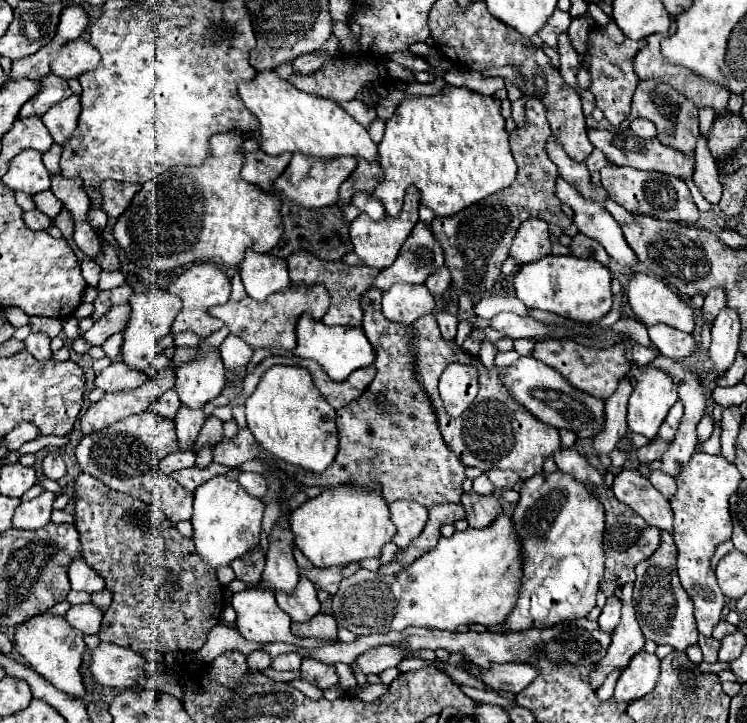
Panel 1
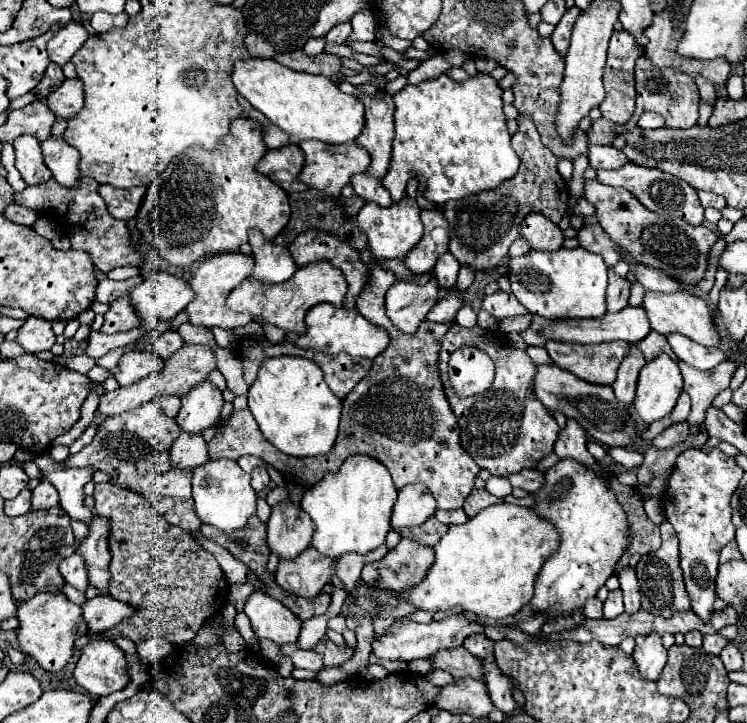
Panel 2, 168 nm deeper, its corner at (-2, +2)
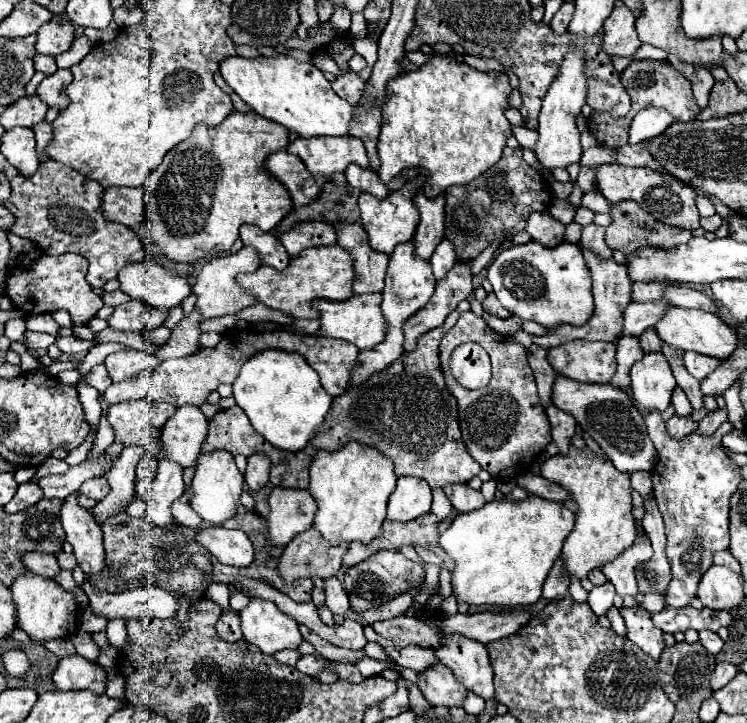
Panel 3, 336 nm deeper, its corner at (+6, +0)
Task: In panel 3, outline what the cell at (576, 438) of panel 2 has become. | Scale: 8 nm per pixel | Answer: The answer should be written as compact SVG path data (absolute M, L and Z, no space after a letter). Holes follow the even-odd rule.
M552 402L546 406L546 414L552 426L552 440L560 448L560 454L566 454L570 448L570 436L576 432L576 420L572 414L554 408Z

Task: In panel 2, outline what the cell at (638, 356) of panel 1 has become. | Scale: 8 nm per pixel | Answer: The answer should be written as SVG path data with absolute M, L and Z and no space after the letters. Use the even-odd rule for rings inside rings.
M650 332L644 340L640 340L638 344L636 344L636 348L644 354L644 358L650 362L650 360L654 360L656 356L660 356L660 354L668 354L670 358L676 358L674 356L674 352L670 350L670 346L668 346L668 342L666 342L666 338L662 336L662 334L658 334L658 332Z

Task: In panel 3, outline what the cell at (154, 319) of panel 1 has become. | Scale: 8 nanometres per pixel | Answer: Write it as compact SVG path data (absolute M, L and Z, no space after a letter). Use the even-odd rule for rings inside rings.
M150 258L126 264L118 274L118 282L130 298L140 298L154 308L174 308L192 292L186 278Z

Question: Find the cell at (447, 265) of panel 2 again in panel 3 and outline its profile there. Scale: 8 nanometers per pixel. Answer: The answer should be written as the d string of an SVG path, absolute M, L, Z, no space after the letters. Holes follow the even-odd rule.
M444 238L444 240L438 244L434 256L430 258L430 264L432 264L432 270L434 270L436 280L440 280L442 276L446 276L446 272L456 264L456 250L454 250L454 244Z

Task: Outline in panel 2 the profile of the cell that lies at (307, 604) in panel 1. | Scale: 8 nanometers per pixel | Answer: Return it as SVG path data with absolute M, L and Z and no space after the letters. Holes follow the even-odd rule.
M308 548L306 554L298 556L294 562L282 562L274 574L276 584L290 592L296 598L314 600L324 584L330 582L332 558L322 558L314 548Z

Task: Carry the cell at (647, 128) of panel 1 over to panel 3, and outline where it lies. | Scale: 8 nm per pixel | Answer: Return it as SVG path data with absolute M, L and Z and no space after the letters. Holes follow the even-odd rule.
M646 108L634 116L628 142L640 144L640 142L652 140L660 136L672 122L674 122L674 116L670 116L670 112L662 108Z

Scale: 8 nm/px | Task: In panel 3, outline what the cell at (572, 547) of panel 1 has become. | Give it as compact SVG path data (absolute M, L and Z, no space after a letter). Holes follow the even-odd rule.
M570 446L568 454L556 454L544 462L542 476L564 486L580 508L576 514L576 526L562 548L568 576L584 580L592 568L600 568L634 544L636 526L632 518L632 488L628 472L616 470L606 456L598 456L590 448Z

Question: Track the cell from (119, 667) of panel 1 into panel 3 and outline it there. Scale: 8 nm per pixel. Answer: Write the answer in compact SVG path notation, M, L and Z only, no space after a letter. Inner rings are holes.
M78 654L60 660L52 674L52 682L58 690L92 690L96 694L106 692L106 674L100 664L88 662Z

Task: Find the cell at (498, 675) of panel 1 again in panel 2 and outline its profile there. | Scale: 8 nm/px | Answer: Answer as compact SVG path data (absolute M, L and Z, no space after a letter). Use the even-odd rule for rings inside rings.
M458 646L454 650L440 650L432 658L434 666L438 670L446 670L456 678L474 678L484 682L484 666L482 660L474 654L470 654L466 648Z

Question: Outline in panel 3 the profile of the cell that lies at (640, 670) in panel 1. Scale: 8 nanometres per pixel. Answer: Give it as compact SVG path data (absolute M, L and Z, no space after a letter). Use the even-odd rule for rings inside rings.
M622 606L620 614L626 622L626 636L634 644L638 644L638 648L642 648L648 656L658 660L664 648L664 638L662 638L664 632L654 626L652 614L642 606L632 606L632 608Z

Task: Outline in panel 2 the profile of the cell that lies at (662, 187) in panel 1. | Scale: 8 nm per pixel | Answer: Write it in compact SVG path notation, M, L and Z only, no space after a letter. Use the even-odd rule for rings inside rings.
M624 164L618 170L598 170L598 180L608 186L622 186L628 192L632 192L648 210L660 214L660 216L674 216L674 218L684 218L688 224L702 224L704 222L704 208L700 206L696 190L682 182L680 178L674 178L666 172L654 170L654 168L642 168L636 164Z

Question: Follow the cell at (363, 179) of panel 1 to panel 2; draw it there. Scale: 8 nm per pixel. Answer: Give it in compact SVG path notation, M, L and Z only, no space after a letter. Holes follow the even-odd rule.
M382 92L376 96L362 96L362 102L366 106L366 126L356 144L366 148L372 158L366 174L384 178L390 166L394 138L394 102Z

